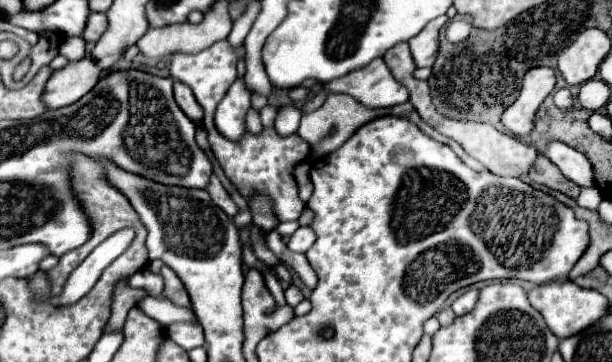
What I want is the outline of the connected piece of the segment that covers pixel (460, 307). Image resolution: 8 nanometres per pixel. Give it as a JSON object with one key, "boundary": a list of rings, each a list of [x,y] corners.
{"boundary":[[[469,289],[467,293],[463,293],[461,297],[457,297],[455,301],[453,301],[453,311],[455,311],[455,315],[465,315],[465,313],[469,313],[473,307],[475,307],[475,303],[477,303],[477,297],[479,297],[479,289]]]}

